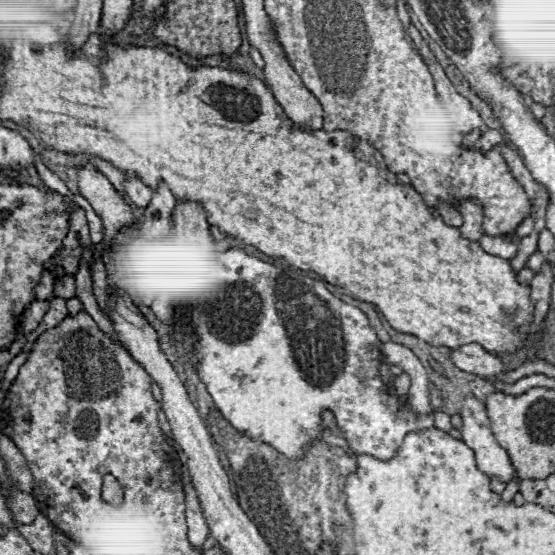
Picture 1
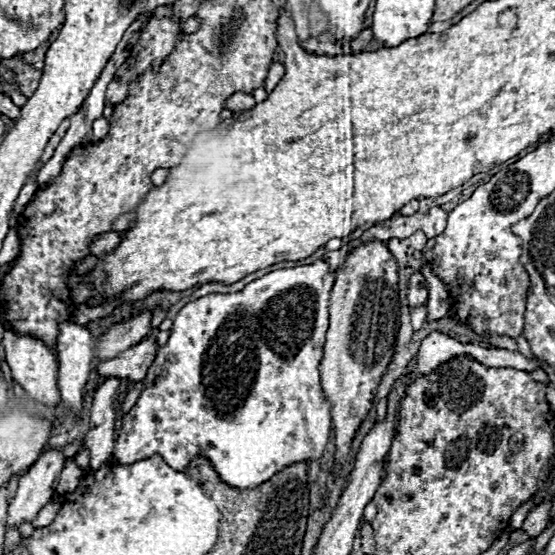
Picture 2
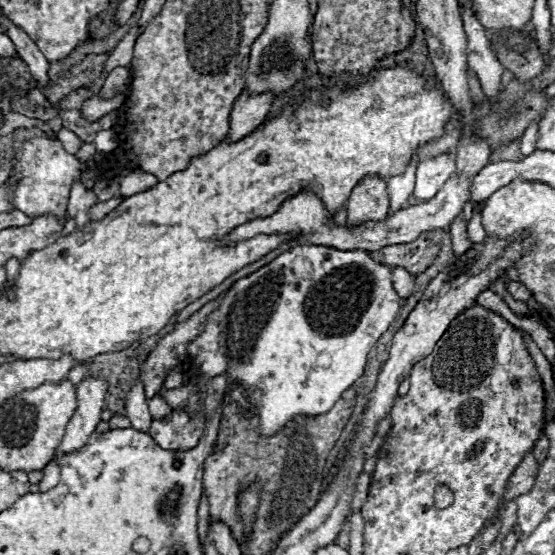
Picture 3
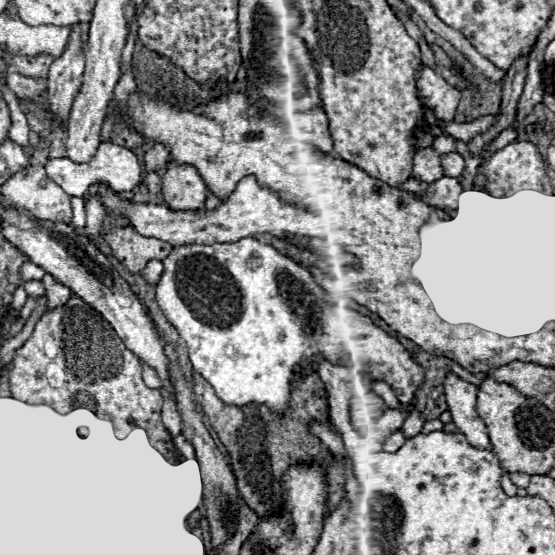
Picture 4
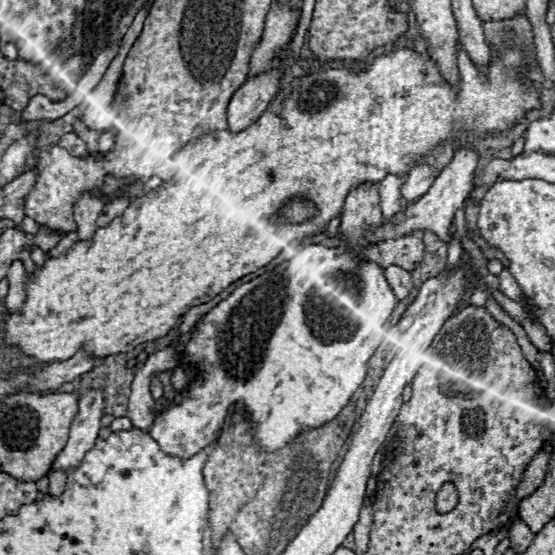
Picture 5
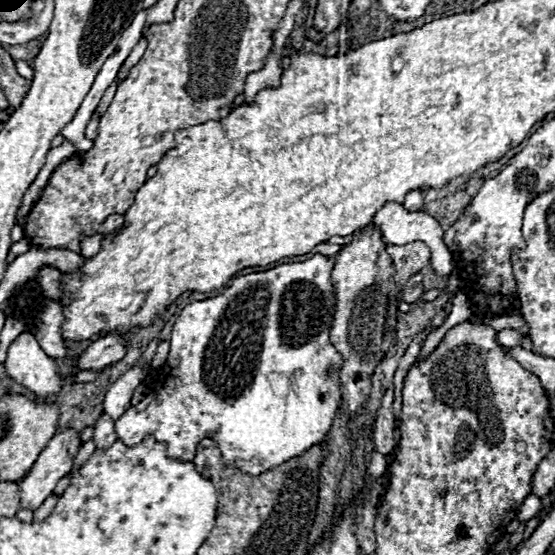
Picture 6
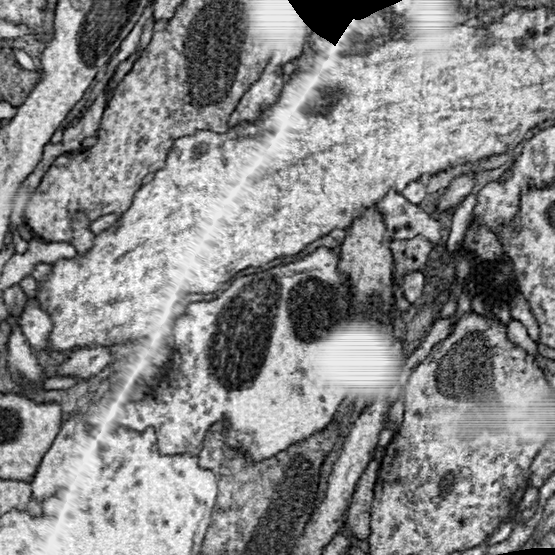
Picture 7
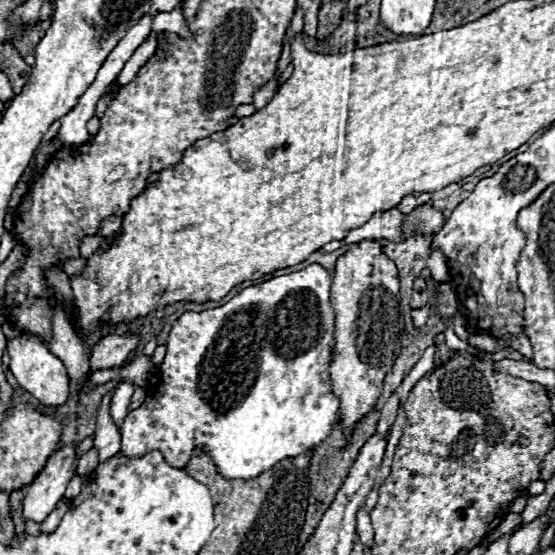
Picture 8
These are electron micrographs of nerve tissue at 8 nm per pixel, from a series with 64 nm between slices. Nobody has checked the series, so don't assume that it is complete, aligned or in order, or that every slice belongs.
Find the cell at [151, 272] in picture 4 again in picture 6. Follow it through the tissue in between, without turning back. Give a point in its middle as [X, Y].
[414, 291]

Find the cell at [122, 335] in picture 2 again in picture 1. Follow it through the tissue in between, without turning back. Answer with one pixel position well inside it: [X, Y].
[472, 358]

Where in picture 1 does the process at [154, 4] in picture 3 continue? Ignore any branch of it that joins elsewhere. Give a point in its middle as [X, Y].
[461, 118]

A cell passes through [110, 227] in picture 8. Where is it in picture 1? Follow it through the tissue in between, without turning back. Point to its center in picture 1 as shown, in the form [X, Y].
[448, 213]

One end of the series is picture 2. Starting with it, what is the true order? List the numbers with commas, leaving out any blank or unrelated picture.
2, 8, 6, 7, 1, 5, 3, 4

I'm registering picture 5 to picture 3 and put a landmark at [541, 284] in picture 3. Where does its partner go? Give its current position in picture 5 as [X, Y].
[536, 281]

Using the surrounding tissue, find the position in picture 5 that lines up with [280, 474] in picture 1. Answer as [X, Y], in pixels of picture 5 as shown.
[279, 477]

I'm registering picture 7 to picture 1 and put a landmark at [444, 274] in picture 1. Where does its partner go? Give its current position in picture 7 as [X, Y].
[107, 278]

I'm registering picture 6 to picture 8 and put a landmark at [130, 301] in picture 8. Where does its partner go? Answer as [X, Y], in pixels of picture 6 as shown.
[134, 295]

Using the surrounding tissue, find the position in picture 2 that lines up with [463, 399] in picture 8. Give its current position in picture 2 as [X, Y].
[459, 394]

